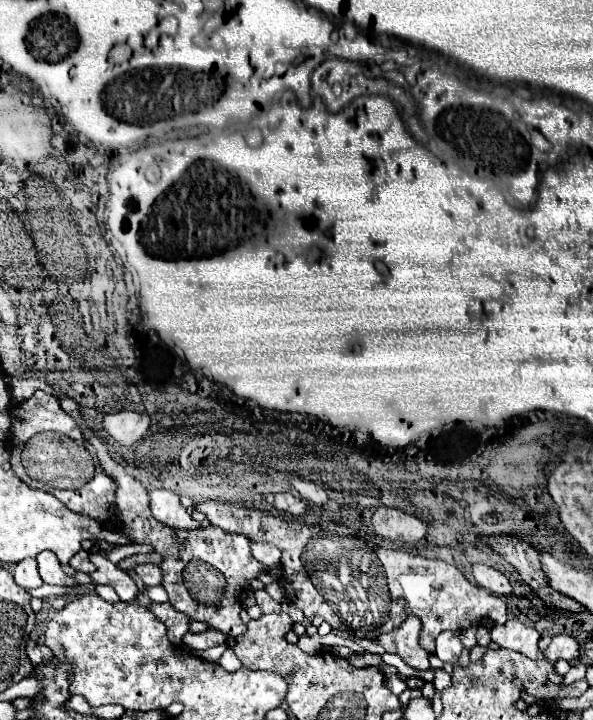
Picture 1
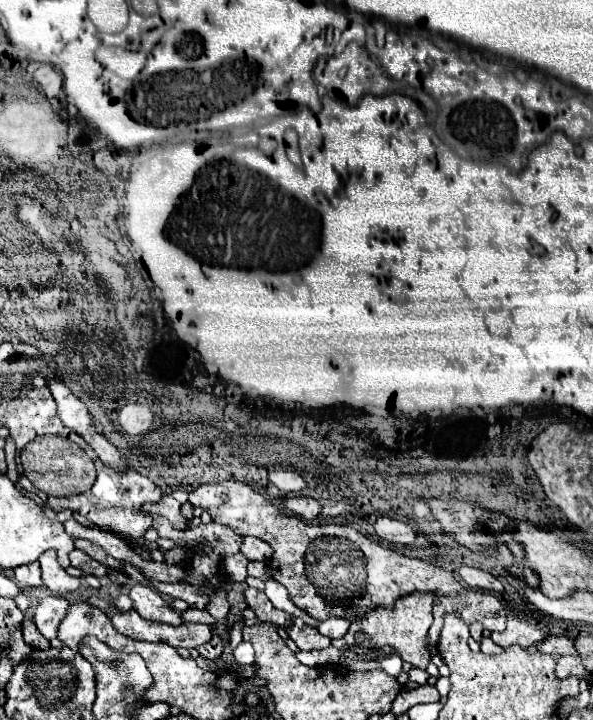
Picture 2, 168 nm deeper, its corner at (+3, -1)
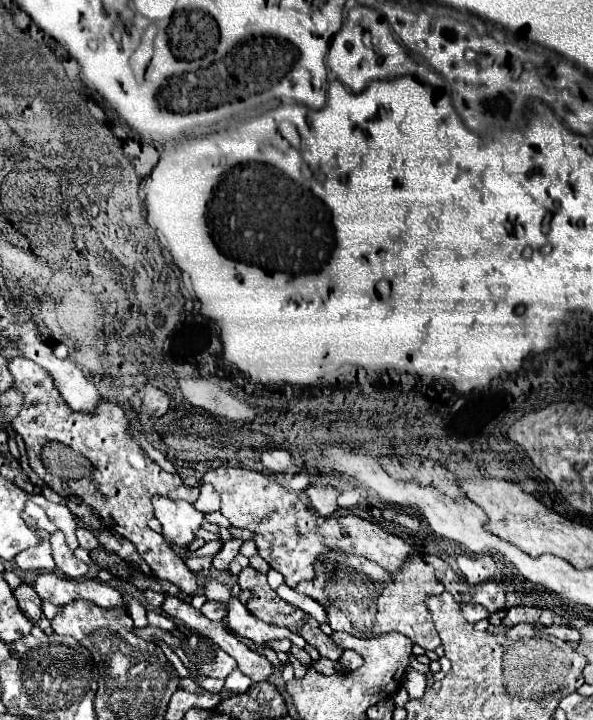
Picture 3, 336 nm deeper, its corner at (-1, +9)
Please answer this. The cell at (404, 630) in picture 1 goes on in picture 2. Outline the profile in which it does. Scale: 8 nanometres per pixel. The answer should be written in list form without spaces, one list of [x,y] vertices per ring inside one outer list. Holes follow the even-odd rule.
[[[411,593],[407,597],[401,597],[395,603],[395,609],[375,609],[369,611],[361,623],[353,623],[349,633],[345,635],[345,643],[351,647],[381,647],[381,645],[391,645],[397,655],[411,663],[417,669],[425,669],[427,663],[431,661],[431,653],[425,649],[425,637],[431,627],[431,605],[433,605],[433,595],[431,593]]]

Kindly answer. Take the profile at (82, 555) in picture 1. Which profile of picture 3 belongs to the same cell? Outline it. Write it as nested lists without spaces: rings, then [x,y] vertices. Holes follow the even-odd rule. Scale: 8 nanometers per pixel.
[[[77,527],[77,539],[79,539],[79,545],[85,547],[85,549],[95,549],[99,543],[95,539],[95,535],[89,531],[89,529],[83,529],[83,527]]]

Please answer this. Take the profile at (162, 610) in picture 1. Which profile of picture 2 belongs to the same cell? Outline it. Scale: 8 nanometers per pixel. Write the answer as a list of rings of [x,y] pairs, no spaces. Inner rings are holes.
[[[195,607],[181,611],[181,617],[183,617],[183,623],[207,623],[207,625],[215,623],[215,619],[205,609],[195,609]]]

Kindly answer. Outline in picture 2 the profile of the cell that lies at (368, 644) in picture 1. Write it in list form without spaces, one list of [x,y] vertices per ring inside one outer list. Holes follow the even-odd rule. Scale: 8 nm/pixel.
[[[329,617],[327,621],[319,623],[317,631],[327,635],[329,639],[343,639],[349,631],[349,621],[343,619],[343,617]]]

